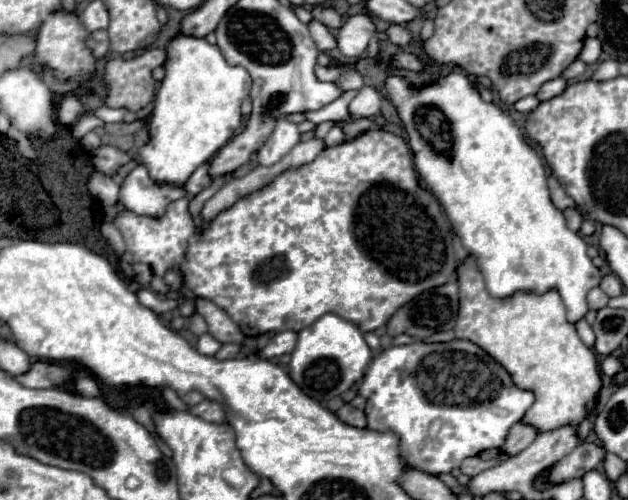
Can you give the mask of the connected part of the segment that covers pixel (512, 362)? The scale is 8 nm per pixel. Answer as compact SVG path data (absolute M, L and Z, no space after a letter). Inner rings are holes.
M468 258L458 270L460 286L460 314L456 320L456 338L478 344L484 352L494 356L518 388L534 392L536 400L522 418L536 434L552 432L562 426L578 428L592 412L600 390L600 370L594 352L582 344L574 324L566 320L566 308L556 290L542 296L530 292L516 292L510 298L492 298L482 282L474 258Z

